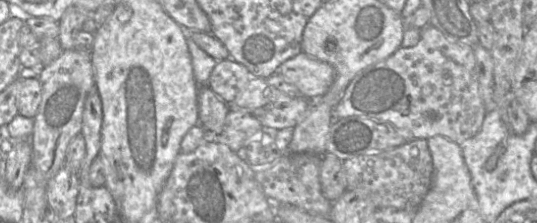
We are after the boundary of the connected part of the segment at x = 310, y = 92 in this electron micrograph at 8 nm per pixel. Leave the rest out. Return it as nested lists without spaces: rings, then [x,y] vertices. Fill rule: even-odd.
[[[304,52],[283,62],[276,73],[294,84],[301,96],[311,100],[323,96],[335,79],[335,70],[330,64]]]

